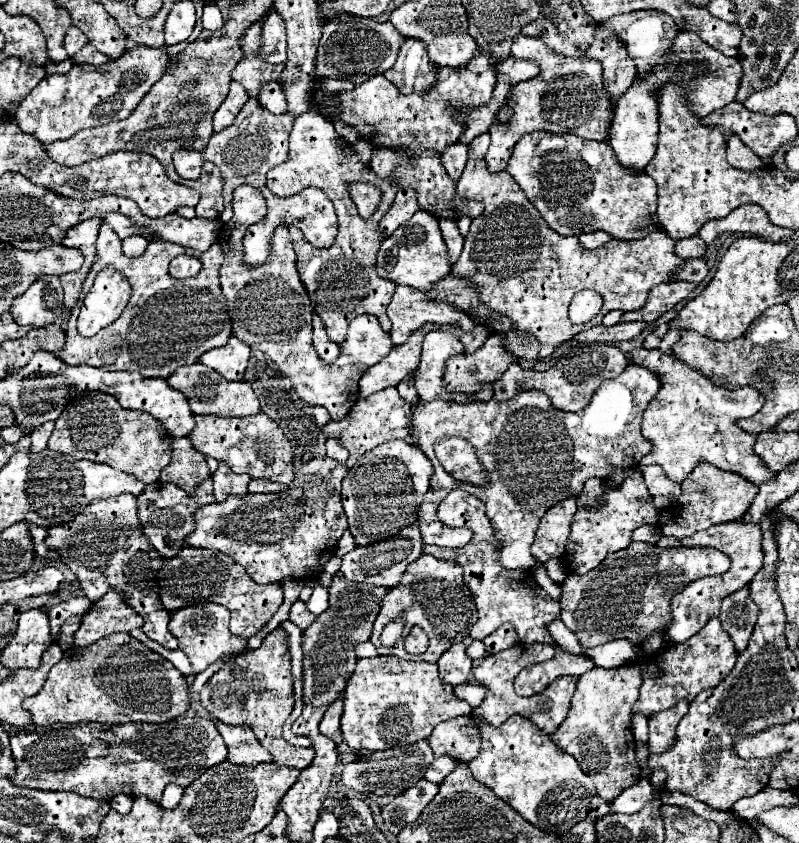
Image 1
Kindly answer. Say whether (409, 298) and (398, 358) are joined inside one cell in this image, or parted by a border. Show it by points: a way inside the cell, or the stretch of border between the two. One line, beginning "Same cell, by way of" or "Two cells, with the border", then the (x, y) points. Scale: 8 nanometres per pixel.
Two cells, with the border (395, 345), (404, 344), (406, 340), (409, 340), (410, 334), (424, 324), (434, 323), (447, 327)

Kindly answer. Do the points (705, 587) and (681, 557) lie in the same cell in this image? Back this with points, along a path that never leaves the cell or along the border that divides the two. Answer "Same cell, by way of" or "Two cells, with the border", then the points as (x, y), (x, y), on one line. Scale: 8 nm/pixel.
Two cells, with the border (728, 571), (722, 575), (700, 578), (699, 580), (692, 582), (683, 592), (680, 592), (676, 595)

